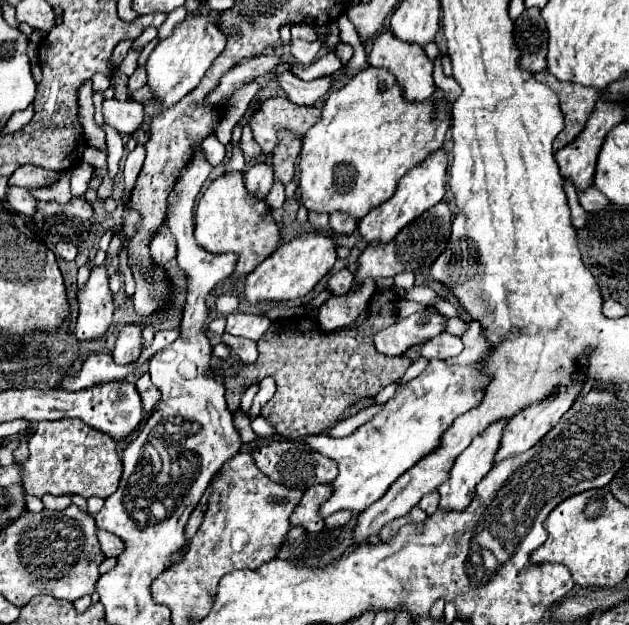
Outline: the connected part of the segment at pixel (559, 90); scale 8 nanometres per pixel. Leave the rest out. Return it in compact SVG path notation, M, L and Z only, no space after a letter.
M538 72L538 74L534 74L534 78L540 82L546 82L558 94L558 100L560 100L560 110L564 114L564 130L556 136L556 140L552 144L554 152L556 152L560 146L566 146L568 142L572 142L578 136L578 132L582 132L582 128L584 128L588 116L592 114L594 104L602 92L584 88L578 84L560 82L550 72Z

